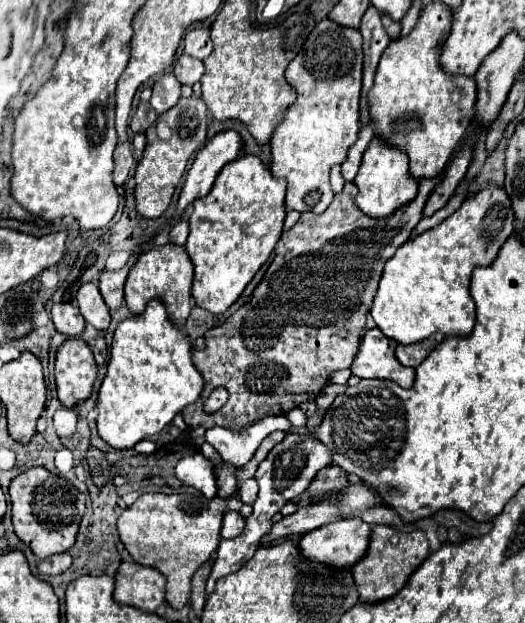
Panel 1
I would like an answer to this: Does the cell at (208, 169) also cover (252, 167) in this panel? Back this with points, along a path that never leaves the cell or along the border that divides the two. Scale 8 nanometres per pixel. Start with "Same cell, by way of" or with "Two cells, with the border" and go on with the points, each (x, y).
Two cells, with the border (188, 211), (195, 199), (207, 196), (211, 192), (215, 179), (221, 172), (221, 169), (227, 163), (237, 159), (240, 154)

